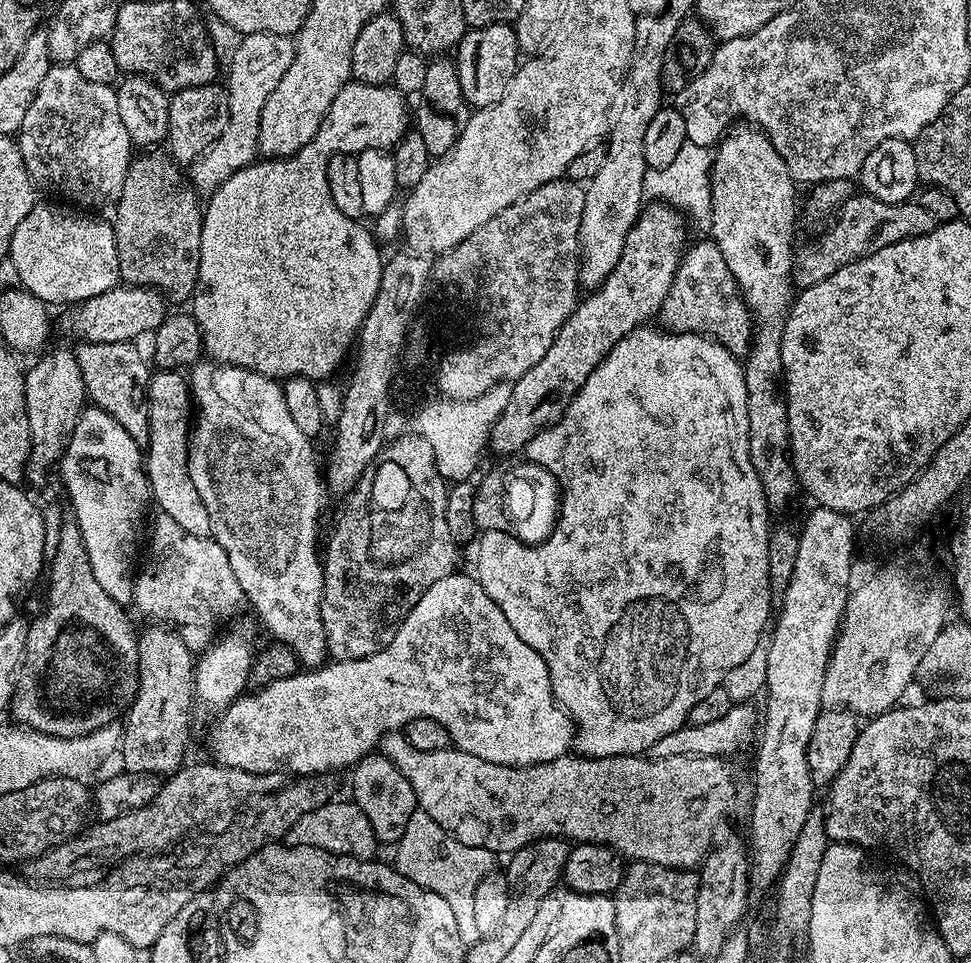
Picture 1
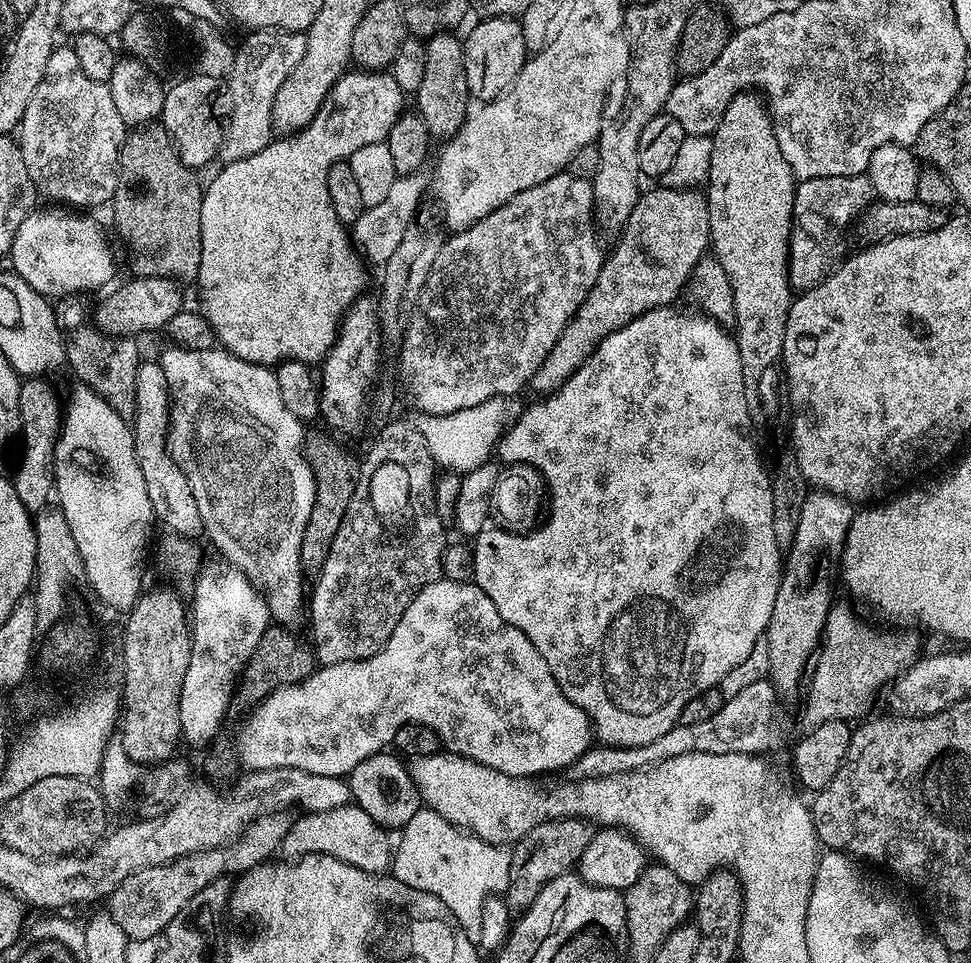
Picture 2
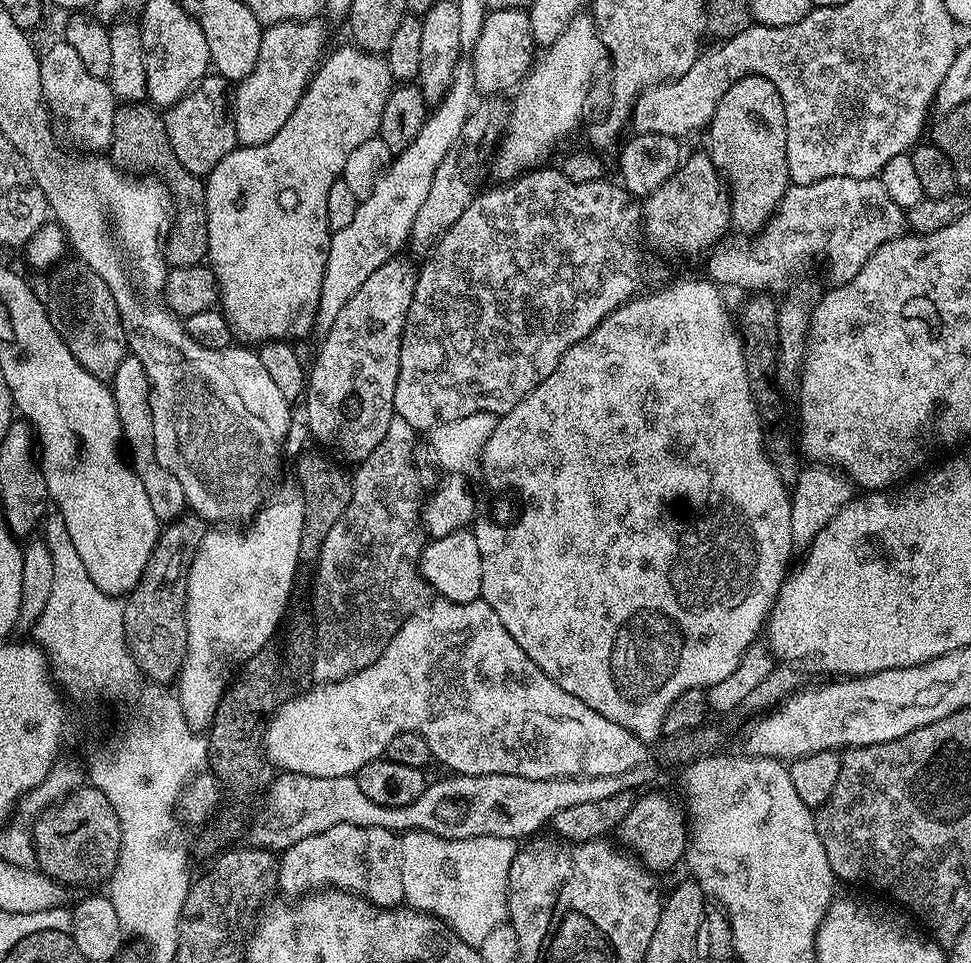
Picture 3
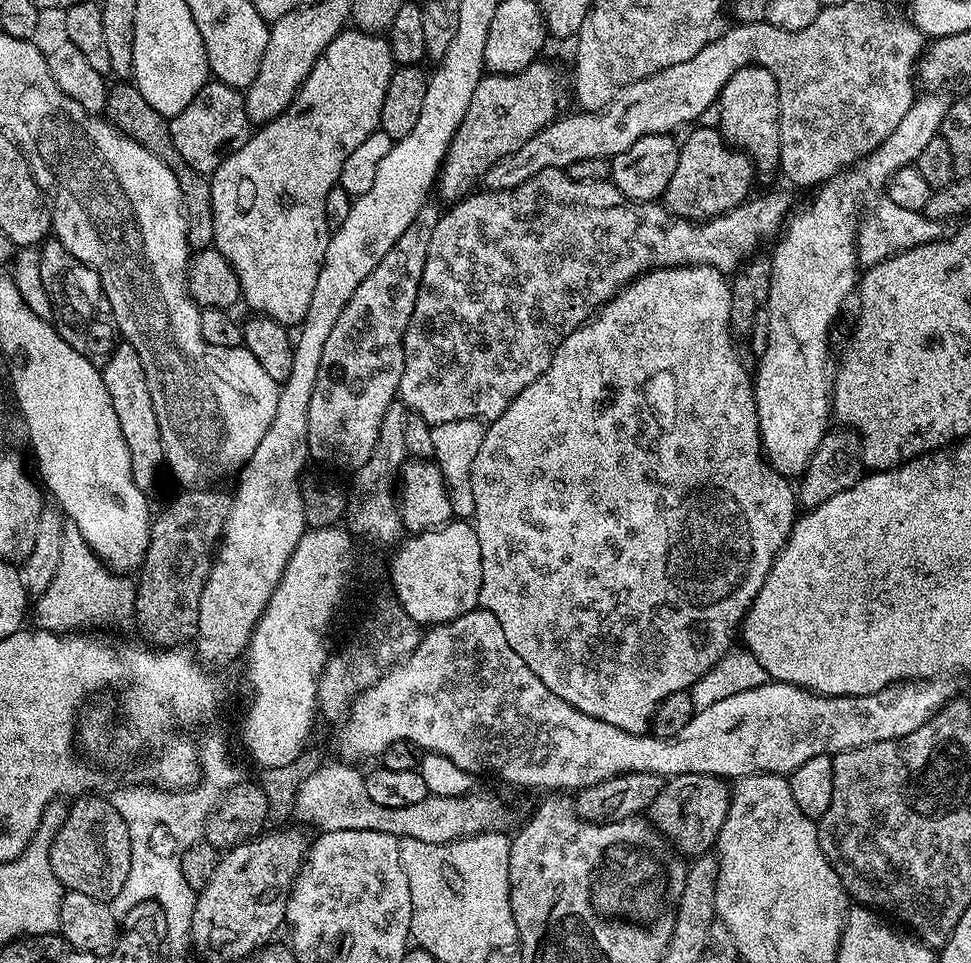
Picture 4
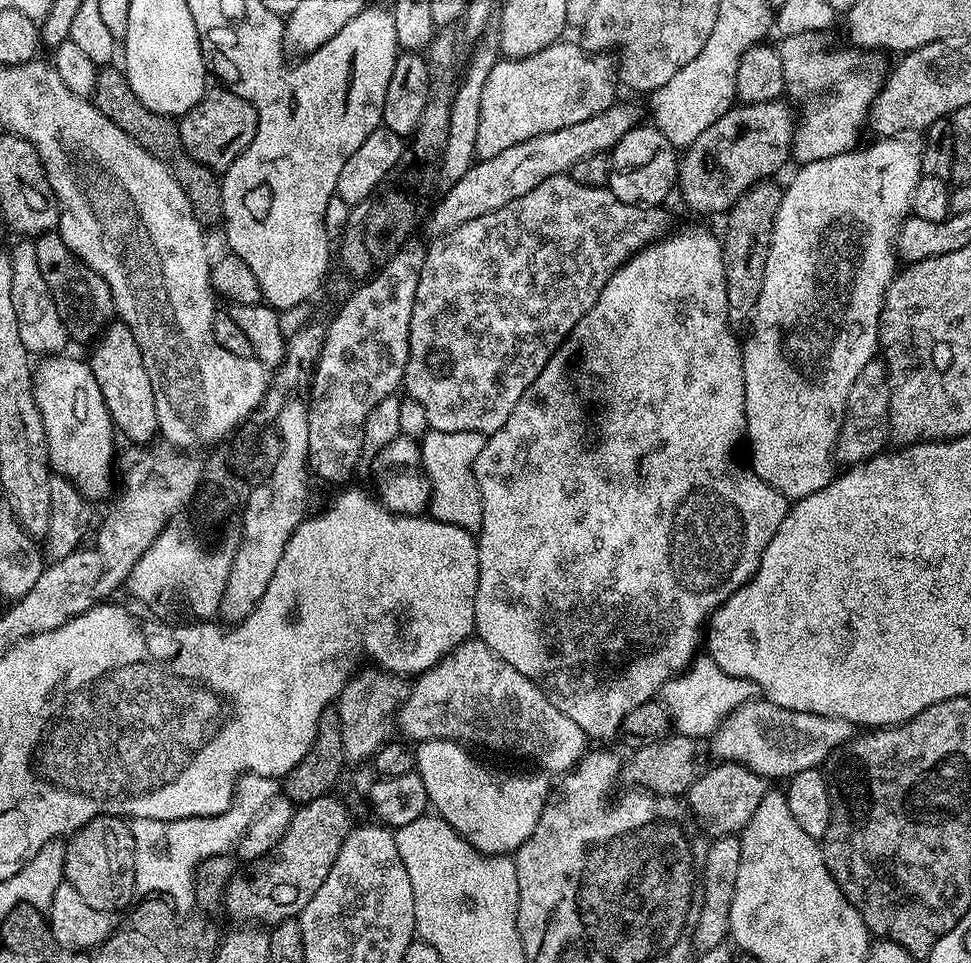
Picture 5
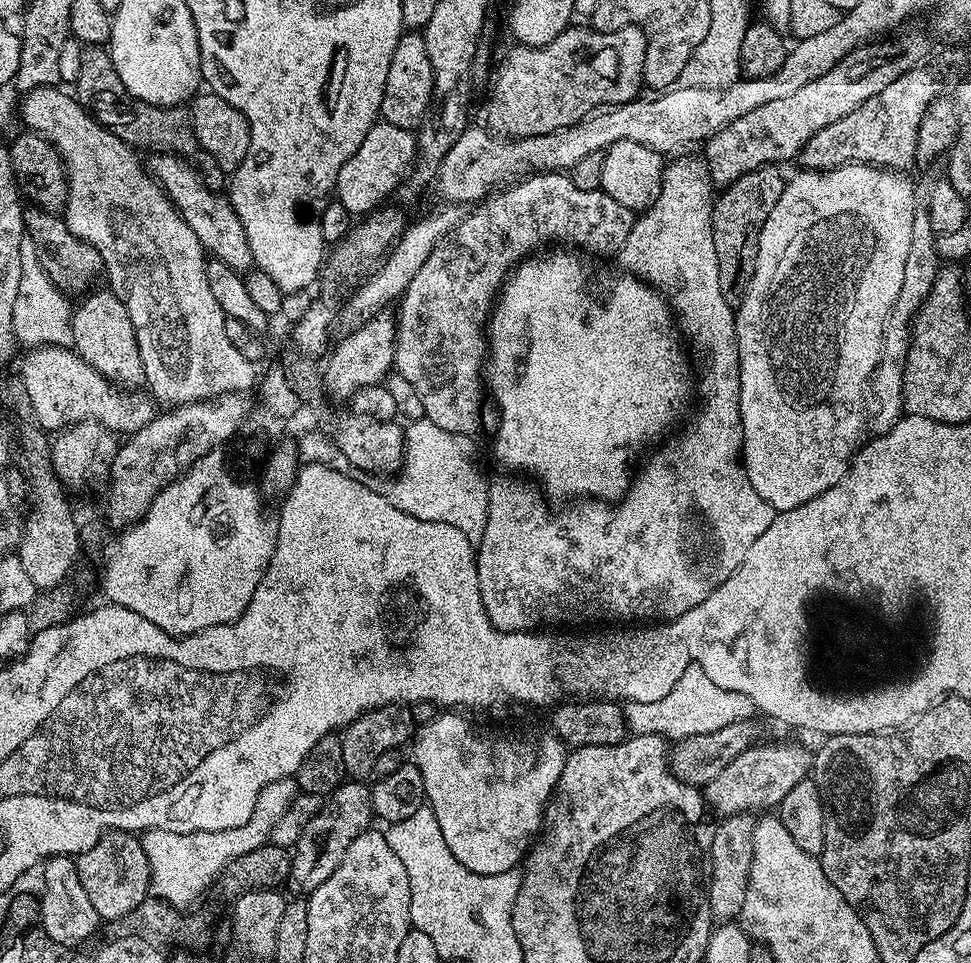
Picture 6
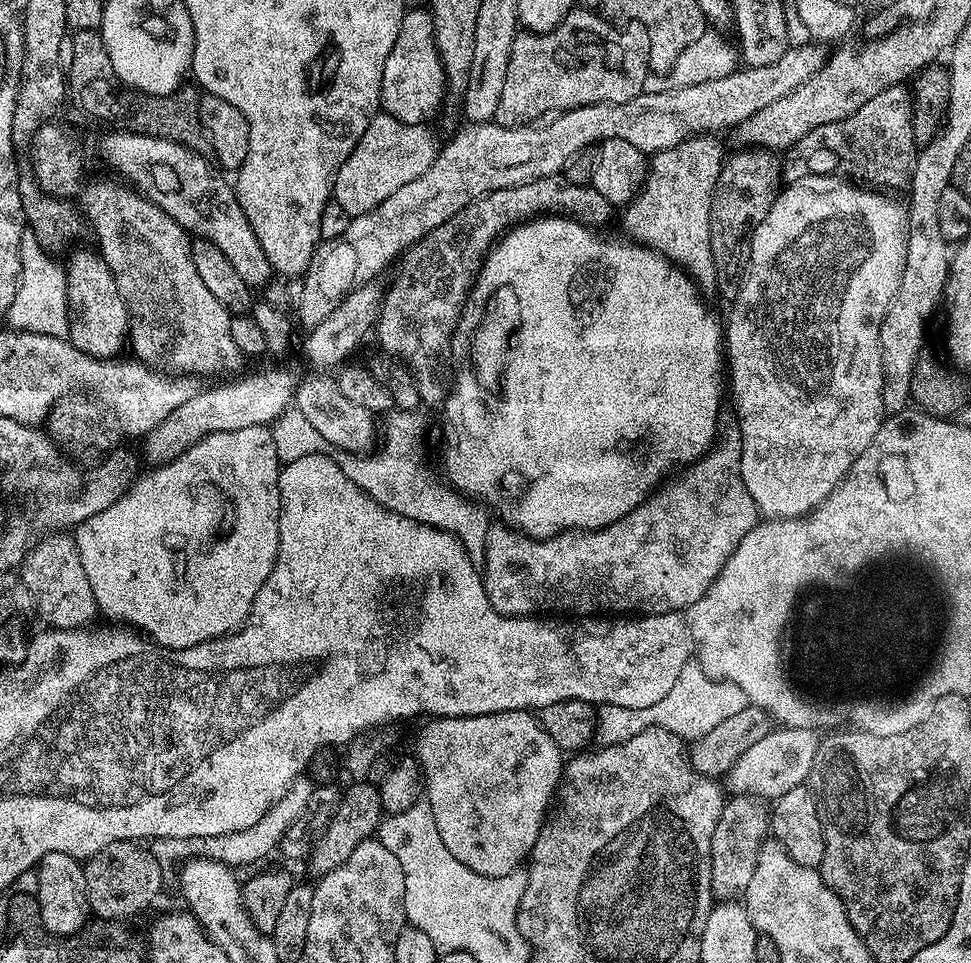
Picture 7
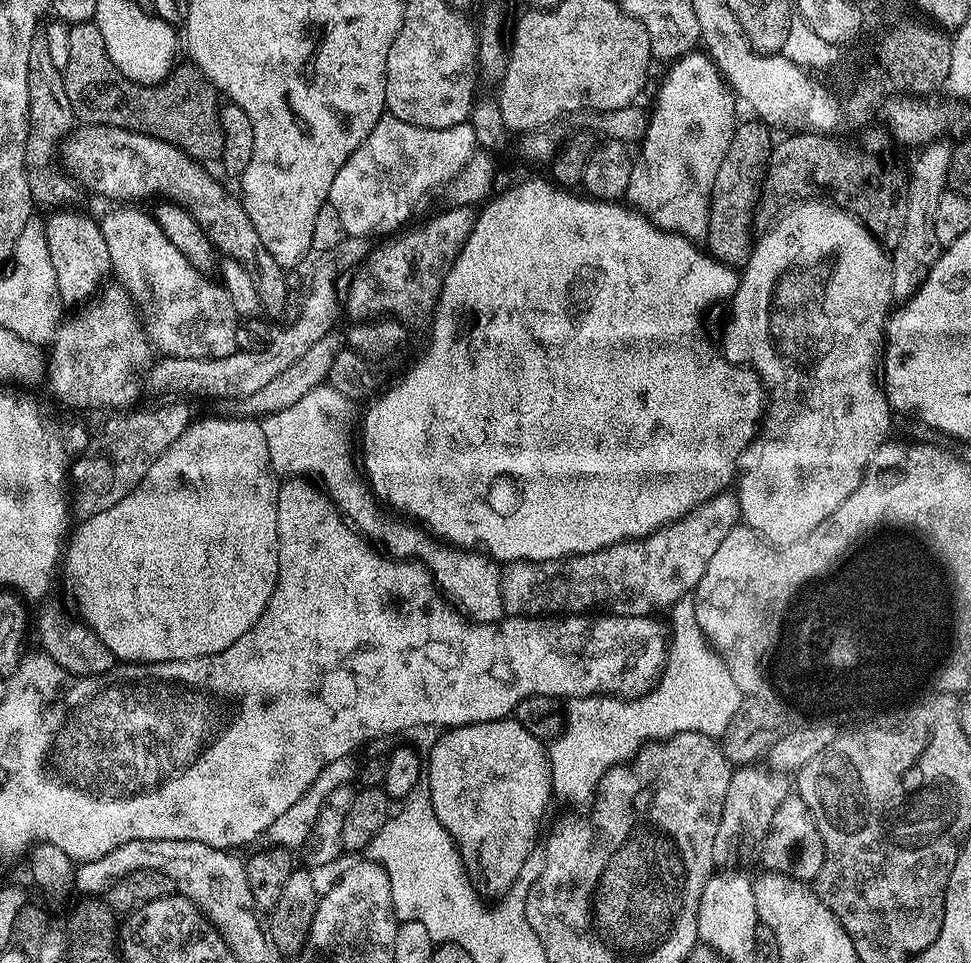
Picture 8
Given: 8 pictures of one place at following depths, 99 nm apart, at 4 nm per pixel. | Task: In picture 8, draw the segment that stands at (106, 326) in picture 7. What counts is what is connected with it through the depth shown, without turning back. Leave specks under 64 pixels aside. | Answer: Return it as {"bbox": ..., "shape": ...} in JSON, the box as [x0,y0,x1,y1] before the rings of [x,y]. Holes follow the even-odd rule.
{"bbox":[44,210,113,306],"shape":[[[65,210],[44,220],[46,246],[50,246],[50,262],[54,262],[54,278],[58,278],[60,303],[65,306],[87,305],[105,287],[104,279],[113,275],[110,250],[99,223],[82,215],[78,210]]]}

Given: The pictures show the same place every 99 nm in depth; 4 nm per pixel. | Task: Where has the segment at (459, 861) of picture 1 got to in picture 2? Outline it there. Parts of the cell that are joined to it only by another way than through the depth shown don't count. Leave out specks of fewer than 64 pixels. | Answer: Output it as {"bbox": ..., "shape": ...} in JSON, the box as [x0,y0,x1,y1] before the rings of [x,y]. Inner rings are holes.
{"bbox":[390,806,512,934],"shape":[[[424,806],[406,826],[399,829],[398,839],[394,844],[392,862],[390,865],[391,875],[396,877],[398,882],[406,886],[414,886],[414,890],[422,890],[426,894],[434,894],[458,918],[458,922],[470,934],[480,931],[484,906],[489,899],[497,894],[507,893],[508,883],[510,882],[510,862],[512,861],[511,851],[507,847],[490,842],[465,832],[464,829],[456,827],[446,818],[442,818],[431,808]]]}

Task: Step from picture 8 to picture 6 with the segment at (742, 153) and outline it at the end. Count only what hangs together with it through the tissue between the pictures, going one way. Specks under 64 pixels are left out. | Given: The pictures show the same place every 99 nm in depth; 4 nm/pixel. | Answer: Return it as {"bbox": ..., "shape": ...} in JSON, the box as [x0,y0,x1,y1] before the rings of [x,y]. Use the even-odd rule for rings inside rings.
{"bbox":[712,164,786,306],"shape":[[[763,164],[761,168],[742,174],[724,192],[715,197],[712,205],[712,233],[714,234],[714,254],[718,254],[718,282],[722,286],[722,298],[733,306],[744,300],[748,283],[754,274],[754,262],[758,254],[758,238],[774,202],[782,198],[786,176],[775,164]]]}

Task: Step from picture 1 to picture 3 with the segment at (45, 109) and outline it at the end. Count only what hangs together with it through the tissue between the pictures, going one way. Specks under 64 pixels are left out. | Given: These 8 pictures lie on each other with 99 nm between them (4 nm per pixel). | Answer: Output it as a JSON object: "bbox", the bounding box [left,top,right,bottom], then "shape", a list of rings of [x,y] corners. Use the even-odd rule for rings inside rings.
{"bbox":[40,40,118,152],"shape":[[[57,40],[46,52],[40,56],[40,77],[42,78],[42,90],[49,111],[53,117],[62,124],[67,134],[78,144],[86,147],[90,152],[102,152],[112,145],[114,114],[118,107],[118,101],[113,94],[107,80],[95,78],[82,63],[82,58],[75,53],[69,43]]]}

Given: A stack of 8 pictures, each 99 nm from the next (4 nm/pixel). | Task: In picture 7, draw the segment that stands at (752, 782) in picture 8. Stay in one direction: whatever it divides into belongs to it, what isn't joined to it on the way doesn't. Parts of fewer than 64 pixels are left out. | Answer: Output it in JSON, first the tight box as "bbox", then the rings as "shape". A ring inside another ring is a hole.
{"bbox":[710,794,770,898],"shape":[[[732,794],[724,801],[724,809],[718,818],[718,826],[714,826],[714,838],[710,842],[710,882],[712,883],[712,894],[716,898],[736,898],[739,897],[750,886],[750,877],[754,874],[754,869],[758,866],[758,854],[762,846],[770,836],[770,808],[767,803],[759,796]]]}

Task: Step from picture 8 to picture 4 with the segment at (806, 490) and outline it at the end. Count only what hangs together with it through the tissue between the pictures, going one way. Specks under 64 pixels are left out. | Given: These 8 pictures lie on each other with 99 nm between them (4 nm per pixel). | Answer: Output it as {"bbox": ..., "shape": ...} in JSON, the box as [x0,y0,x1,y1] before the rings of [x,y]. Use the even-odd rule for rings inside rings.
{"bbox":[754,96,949,476],"shape":[[[940,96],[914,101],[894,134],[859,166],[819,185],[820,193],[813,198],[812,205],[797,216],[795,213],[775,241],[766,309],[768,345],[758,356],[754,391],[762,452],[780,476],[803,476],[812,451],[823,444],[824,434],[830,428],[834,364],[828,361],[828,331],[844,299],[858,288],[856,228],[848,224],[856,210],[856,199],[871,188],[883,189],[898,169],[915,165],[926,142],[938,135],[948,106],[949,101]]]}

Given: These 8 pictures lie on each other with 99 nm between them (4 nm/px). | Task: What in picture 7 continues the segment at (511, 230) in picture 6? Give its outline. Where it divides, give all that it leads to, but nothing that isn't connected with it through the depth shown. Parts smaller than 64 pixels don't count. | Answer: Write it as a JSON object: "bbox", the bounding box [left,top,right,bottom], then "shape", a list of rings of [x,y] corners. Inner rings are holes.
{"bbox":[374,174,614,405],"shape":[[[563,174],[538,178],[522,186],[510,186],[506,190],[494,190],[482,198],[466,206],[454,218],[442,222],[430,234],[423,236],[413,248],[408,249],[395,265],[396,277],[392,285],[384,292],[384,301],[379,301],[379,315],[376,318],[374,336],[380,339],[379,347],[390,353],[397,360],[408,365],[416,380],[418,394],[425,405],[439,405],[446,395],[446,380],[444,384],[444,363],[449,363],[452,347],[452,334],[460,311],[464,308],[464,299],[472,288],[472,281],[480,270],[485,256],[492,245],[508,229],[541,214],[559,214],[573,220],[579,220],[589,226],[604,226],[614,212],[614,205],[606,202],[598,190],[586,184],[575,184],[567,180]]]}

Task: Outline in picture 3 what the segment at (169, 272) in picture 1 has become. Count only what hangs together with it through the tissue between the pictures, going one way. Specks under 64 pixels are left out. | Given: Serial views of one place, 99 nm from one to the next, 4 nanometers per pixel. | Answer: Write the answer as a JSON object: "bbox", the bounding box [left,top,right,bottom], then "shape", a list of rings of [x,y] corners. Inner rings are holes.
{"bbox":[110,102,208,268],"shape":[[[124,102],[117,107],[110,159],[121,170],[132,174],[151,174],[163,180],[174,205],[174,231],[164,245],[164,258],[172,268],[185,268],[201,263],[208,254],[205,181],[190,174],[190,170],[186,170],[186,166],[178,162],[178,157],[170,147],[170,138],[166,138],[163,115],[151,103]]]}

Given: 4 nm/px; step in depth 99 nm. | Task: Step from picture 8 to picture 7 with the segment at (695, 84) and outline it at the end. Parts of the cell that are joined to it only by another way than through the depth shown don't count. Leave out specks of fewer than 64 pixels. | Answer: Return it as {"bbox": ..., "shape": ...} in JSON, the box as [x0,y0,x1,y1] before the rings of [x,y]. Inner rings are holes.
{"bbox":[623,134,726,285],"shape":[[[693,134],[688,140],[651,157],[640,193],[623,209],[624,228],[633,241],[645,244],[679,264],[697,285],[715,285],[714,253],[710,251],[710,202],[726,151],[712,134]]]}

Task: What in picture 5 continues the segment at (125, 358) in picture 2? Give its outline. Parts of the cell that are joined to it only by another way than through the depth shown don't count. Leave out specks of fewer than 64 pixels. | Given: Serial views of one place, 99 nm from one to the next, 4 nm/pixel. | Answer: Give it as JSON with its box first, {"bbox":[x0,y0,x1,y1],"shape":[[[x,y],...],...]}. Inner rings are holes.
{"bbox":[35,231,116,341],"shape":[[[59,231],[43,232],[41,236],[35,237],[35,242],[38,270],[42,270],[42,278],[46,278],[46,286],[54,298],[54,306],[58,306],[58,314],[69,337],[73,341],[95,341],[116,316],[116,304],[112,300],[110,286],[106,286],[104,279],[85,260],[79,260],[74,255]]]}

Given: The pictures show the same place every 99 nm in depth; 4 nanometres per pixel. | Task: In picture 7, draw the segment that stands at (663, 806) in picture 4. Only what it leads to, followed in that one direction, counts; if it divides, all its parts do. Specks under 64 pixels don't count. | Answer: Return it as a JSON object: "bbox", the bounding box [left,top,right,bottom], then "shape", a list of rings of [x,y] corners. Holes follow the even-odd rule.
{"bbox":[726,727,821,802],"shape":[[[773,727],[766,738],[761,738],[755,746],[750,746],[750,750],[746,750],[746,754],[734,762],[726,777],[727,791],[759,796],[771,802],[786,794],[786,790],[801,787],[807,781],[810,766],[814,766],[814,754],[818,754],[821,739],[821,733],[814,728]]]}

